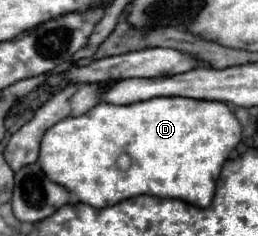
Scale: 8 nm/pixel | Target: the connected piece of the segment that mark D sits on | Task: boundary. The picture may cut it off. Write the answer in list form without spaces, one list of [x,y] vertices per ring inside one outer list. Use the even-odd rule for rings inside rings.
[[[156,97],[122,107],[98,103],[84,115],[52,125],[42,137],[38,163],[52,183],[66,187],[80,203],[96,209],[138,195],[172,197],[208,207],[220,169],[240,139],[238,119],[228,105],[218,101]],[[124,154],[130,155],[132,165]]]

